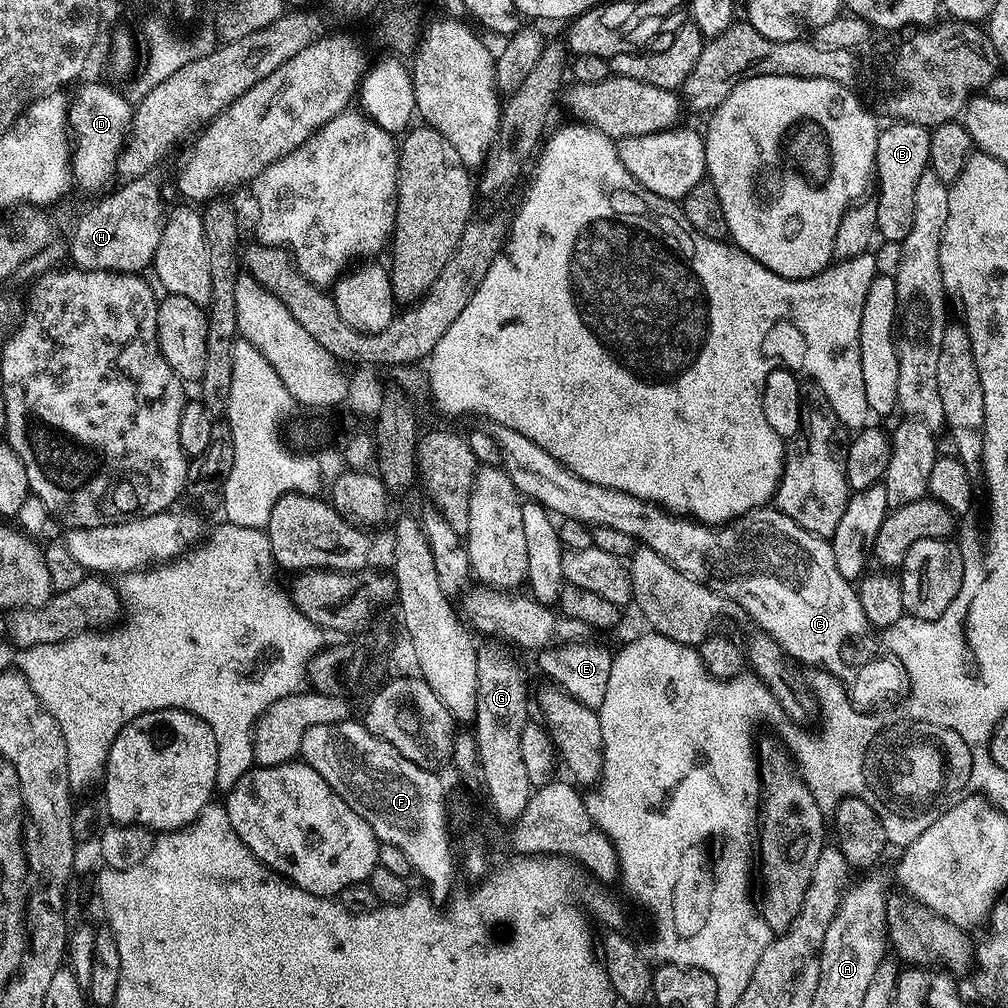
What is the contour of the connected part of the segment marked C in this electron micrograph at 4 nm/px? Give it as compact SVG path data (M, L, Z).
M498 424L491 429L491 434L502 450L502 467L520 491L521 497L541 504L549 513L565 520L577 520L589 526L610 526L610 530L619 530L637 545L654 550L654 554L666 558L670 566L674 566L691 580L702 582L725 601L733 600L760 627L757 629L761 633L771 636L785 656L793 661L801 660L804 664L814 664L836 676L857 709L875 709L878 706L876 704L890 697L892 692L902 694L907 691L908 676L902 662L898 662L887 650L858 653L856 672L848 672L848 636L868 636L874 632L862 610L860 593L854 587L853 581L842 578L834 562L831 543L823 536L810 534L810 530L802 530L798 522L782 514L779 508L755 508L754 511L747 512L746 515L723 526L709 526L673 514L634 494L626 494L622 490L598 486L594 482L578 478L578 474L574 474L566 465L558 463L550 454L546 454L542 446L530 442L526 434L518 434L518 430L510 430Z

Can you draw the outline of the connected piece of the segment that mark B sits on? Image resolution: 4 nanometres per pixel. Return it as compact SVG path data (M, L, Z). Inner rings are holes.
M903 122L889 123L889 128L881 127L876 137L876 170L875 183L880 189L874 193L878 206L877 233L885 241L903 242L906 234L910 234L910 226L914 226L914 190L918 186L918 178L929 171L931 131L920 124Z

